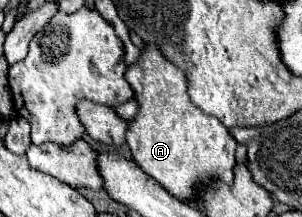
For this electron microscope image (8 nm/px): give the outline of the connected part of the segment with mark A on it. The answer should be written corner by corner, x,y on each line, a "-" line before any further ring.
144,44
138,60
128,66
126,82
134,88
140,102
138,116
130,122
126,142
136,164
158,180
172,196
192,200
196,186
208,178
220,178
232,184
236,142
230,130
214,116
204,114
188,96
188,78
170,64
156,44

